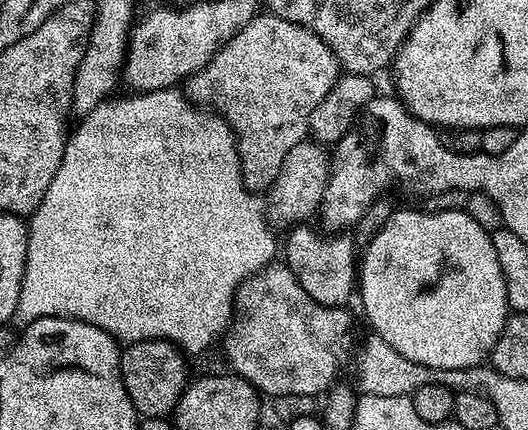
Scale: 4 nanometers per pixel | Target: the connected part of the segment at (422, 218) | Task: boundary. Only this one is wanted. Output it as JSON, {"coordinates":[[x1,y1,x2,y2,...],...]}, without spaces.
{"coordinates":[[423,208,417,210,393,209,392,215,386,220,382,232,374,236,374,240,363,249,358,262,358,302,364,305,364,314,372,325,371,333,377,338,386,340,394,352,402,352,406,360,414,360,414,364,426,364,426,368,470,368,479,366,491,355,494,344,504,327,504,321,509,316,508,301,506,300,506,280,502,280,502,267,498,265,498,255,494,253,492,235,487,230,478,228,475,220,463,210,447,210,429,214]]}

